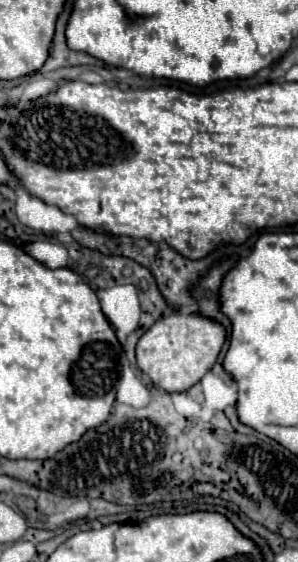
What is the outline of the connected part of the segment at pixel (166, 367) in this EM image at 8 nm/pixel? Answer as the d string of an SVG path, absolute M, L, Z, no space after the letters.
M172 312L170 316L160 318L150 330L142 334L136 344L136 362L156 388L168 394L186 392L214 366L224 340L226 330L218 322L208 320L200 314L180 316L180 312Z

